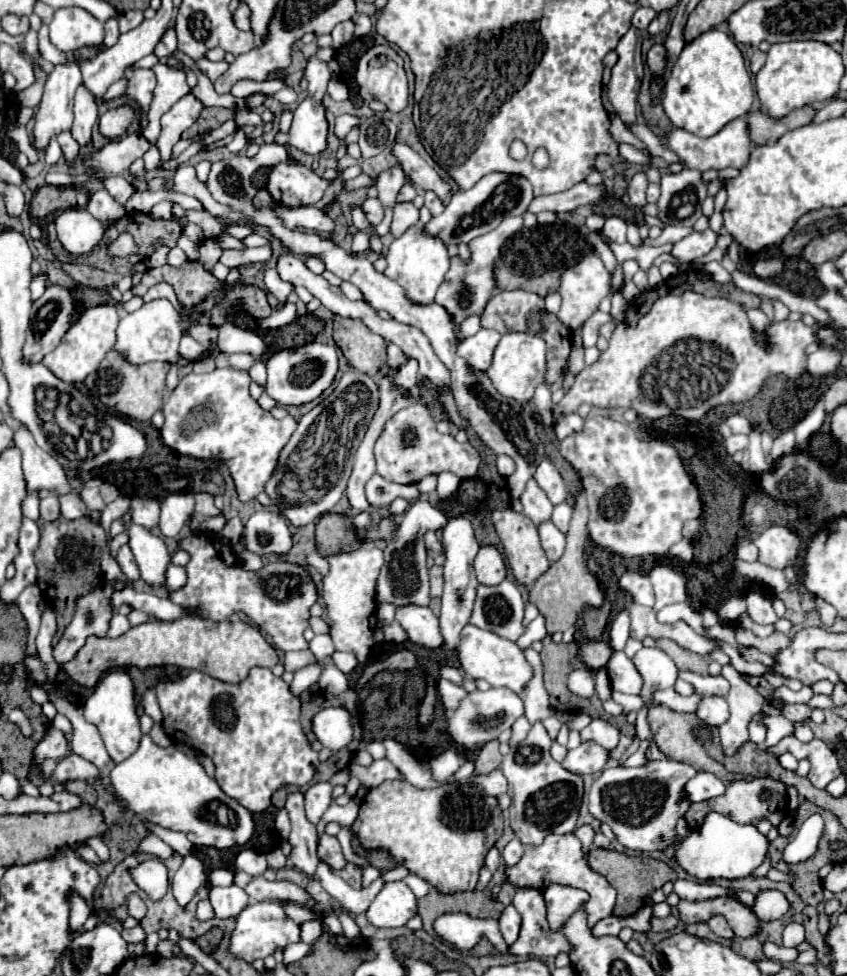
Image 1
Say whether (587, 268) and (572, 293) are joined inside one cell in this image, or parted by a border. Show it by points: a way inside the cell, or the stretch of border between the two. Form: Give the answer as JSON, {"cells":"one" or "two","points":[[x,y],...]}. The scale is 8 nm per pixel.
{"cells":"one","points":[[580,282]]}

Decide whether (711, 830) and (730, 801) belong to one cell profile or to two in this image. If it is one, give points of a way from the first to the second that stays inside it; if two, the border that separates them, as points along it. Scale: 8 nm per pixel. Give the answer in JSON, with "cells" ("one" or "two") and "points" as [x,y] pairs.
{"cells":"two","points":[[691,830],[698,830],[702,826],[704,819],[708,816],[708,813],[711,812],[721,813],[739,824],[756,826]]}

